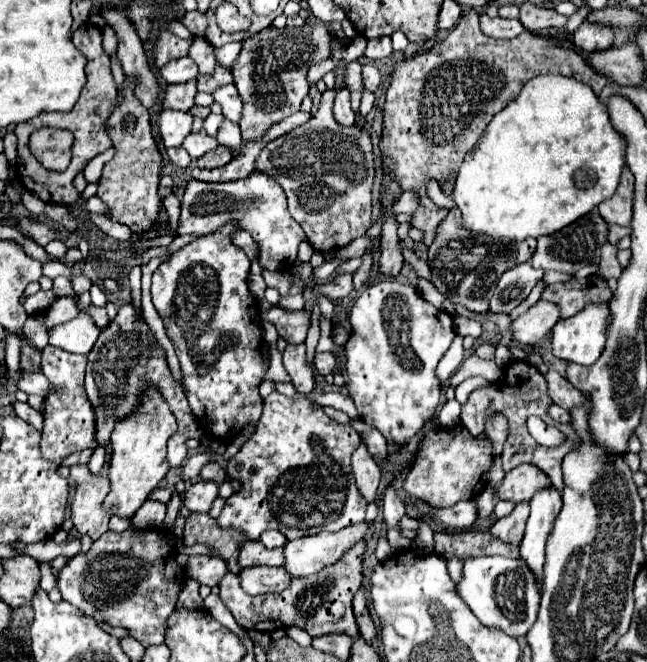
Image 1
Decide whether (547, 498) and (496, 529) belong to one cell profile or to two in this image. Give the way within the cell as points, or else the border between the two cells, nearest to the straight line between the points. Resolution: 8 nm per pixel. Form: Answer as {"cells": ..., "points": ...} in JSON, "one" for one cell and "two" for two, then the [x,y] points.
{"cells":"two","points":[[519,546],[522,542],[522,539],[524,538],[528,517],[531,513],[531,507],[529,502]]}

